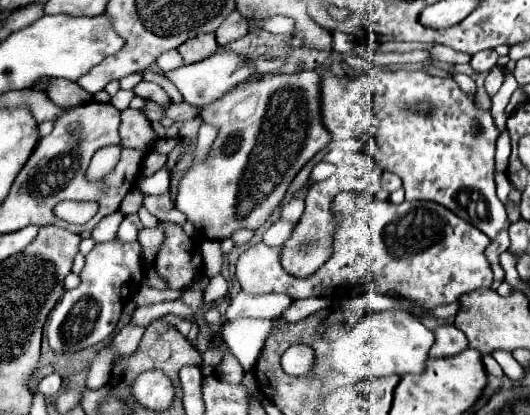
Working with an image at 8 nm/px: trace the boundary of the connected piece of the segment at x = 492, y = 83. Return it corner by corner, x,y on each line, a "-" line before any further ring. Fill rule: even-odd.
498,68
490,70
490,74
486,76
486,82
484,82
484,88
486,88
486,92
488,92
490,96
494,96
494,94
498,92
498,88
502,86
502,80
504,80
504,74
502,74

